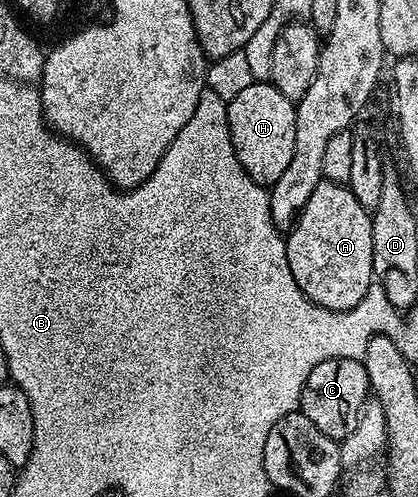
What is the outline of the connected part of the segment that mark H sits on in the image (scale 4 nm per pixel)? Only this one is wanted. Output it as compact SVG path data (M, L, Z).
M254 81L239 95L227 101L227 119L231 131L231 143L243 171L255 179L255 183L271 187L287 171L291 155L295 155L295 102L287 99L269 81Z

